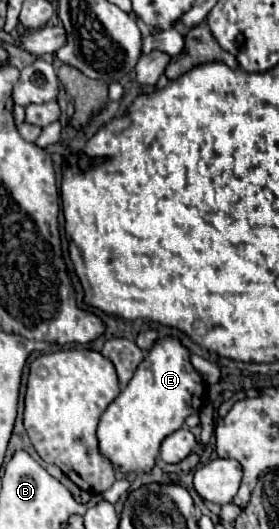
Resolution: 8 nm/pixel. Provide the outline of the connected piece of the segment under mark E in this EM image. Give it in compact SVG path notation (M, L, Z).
M159 338L137 366L129 384L103 412L97 428L101 454L121 472L149 472L155 466L163 438L179 430L187 416L197 414L203 398L205 380L193 368L189 350L177 338Z

